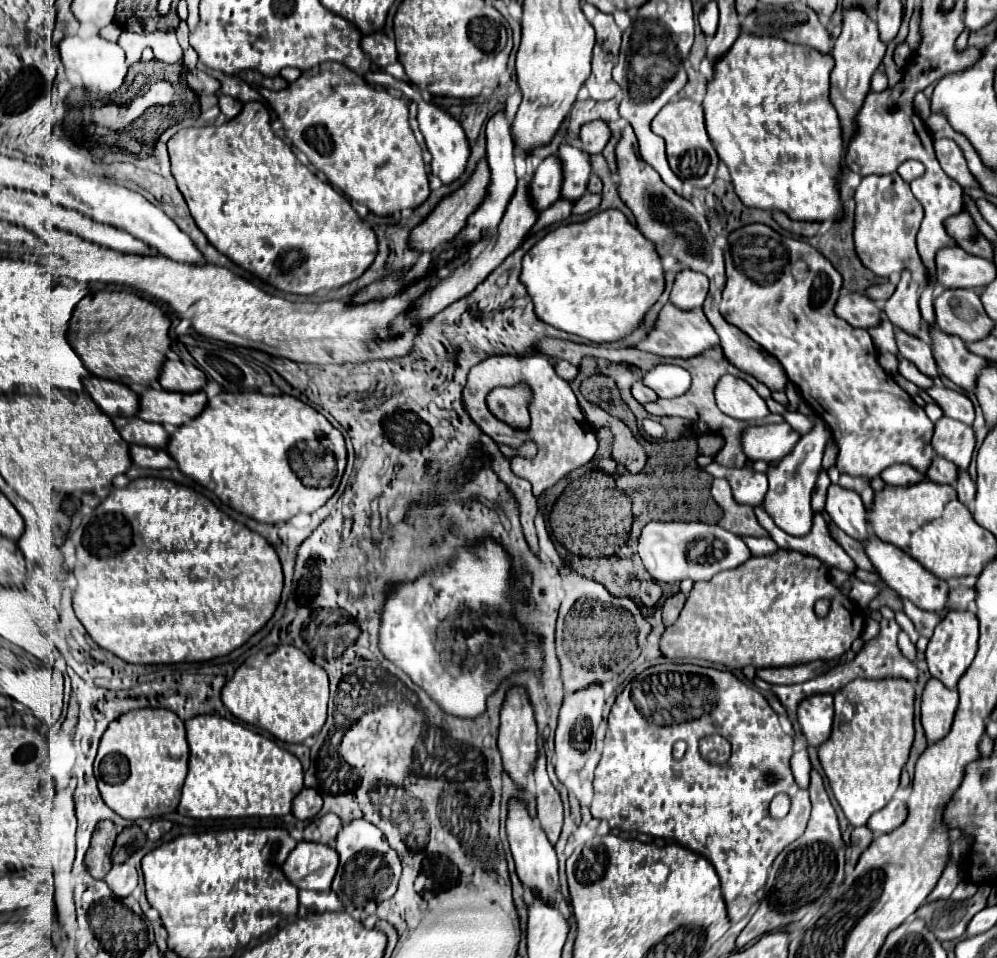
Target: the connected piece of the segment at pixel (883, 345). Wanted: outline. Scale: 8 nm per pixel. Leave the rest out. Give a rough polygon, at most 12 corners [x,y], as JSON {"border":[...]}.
{"border":[[884,320],[866,328],[878,352],[898,354],[894,326]]}

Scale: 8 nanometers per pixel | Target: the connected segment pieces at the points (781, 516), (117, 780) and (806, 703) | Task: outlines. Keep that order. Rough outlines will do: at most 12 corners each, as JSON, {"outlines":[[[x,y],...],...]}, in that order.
{"outlines":[[[818,420],[768,468],[764,510],[792,536],[812,528],[810,494],[830,428]],[[140,708],[104,732],[96,772],[102,800],[122,818],[174,812],[188,772],[184,722]],[[832,694],[810,696],[798,706],[798,722],[810,746],[832,732]]]}

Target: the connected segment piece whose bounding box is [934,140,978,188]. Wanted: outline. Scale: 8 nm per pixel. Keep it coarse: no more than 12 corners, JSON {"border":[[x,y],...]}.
{"border":[[936,140],[942,170],[962,188],[978,188],[954,140]]}

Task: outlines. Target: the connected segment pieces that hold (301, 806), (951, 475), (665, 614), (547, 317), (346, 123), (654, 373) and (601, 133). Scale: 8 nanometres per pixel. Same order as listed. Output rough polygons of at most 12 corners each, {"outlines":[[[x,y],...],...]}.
{"outlines":[[[302,788],[292,802],[298,820],[312,820],[322,810],[322,796]],[[934,454],[926,476],[938,484],[956,482],[956,466]],[[686,596],[666,598],[661,609],[664,626],[676,622]],[[620,210],[550,230],[520,282],[542,322],[630,334],[664,290]],[[338,62],[270,102],[292,146],[388,216],[428,198],[406,100]],[[658,364],[644,384],[660,398],[678,398],[690,374],[676,364]],[[606,120],[582,126],[580,140],[586,154],[598,154],[612,132]]]}

